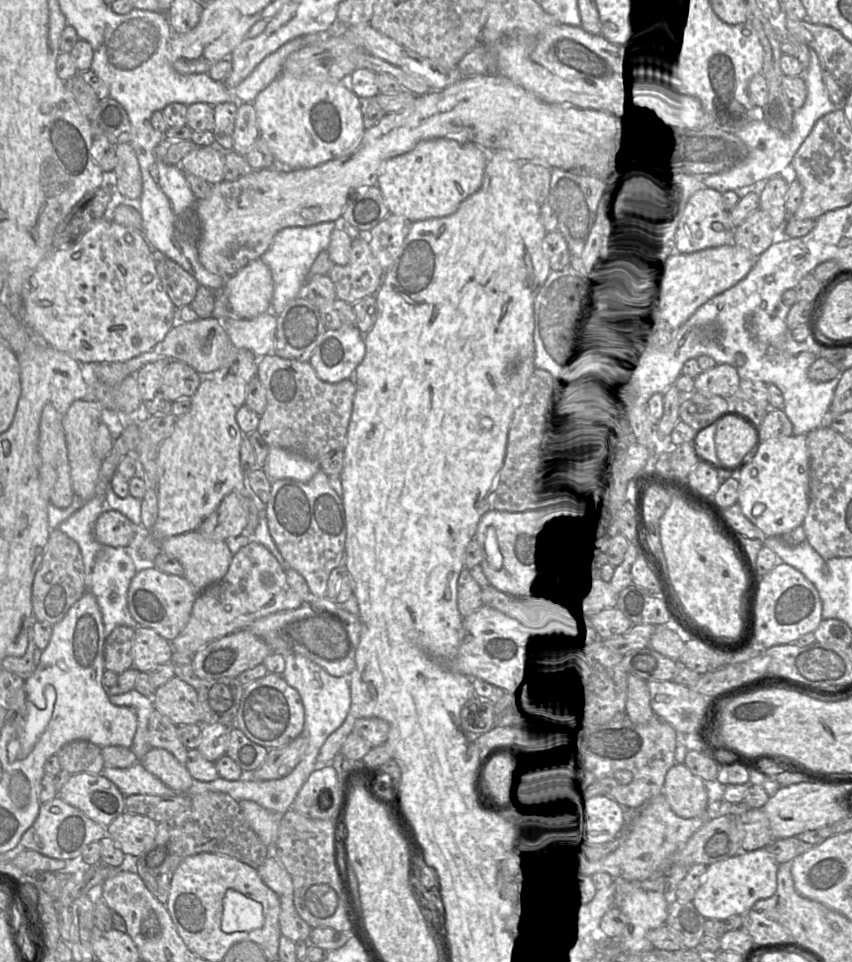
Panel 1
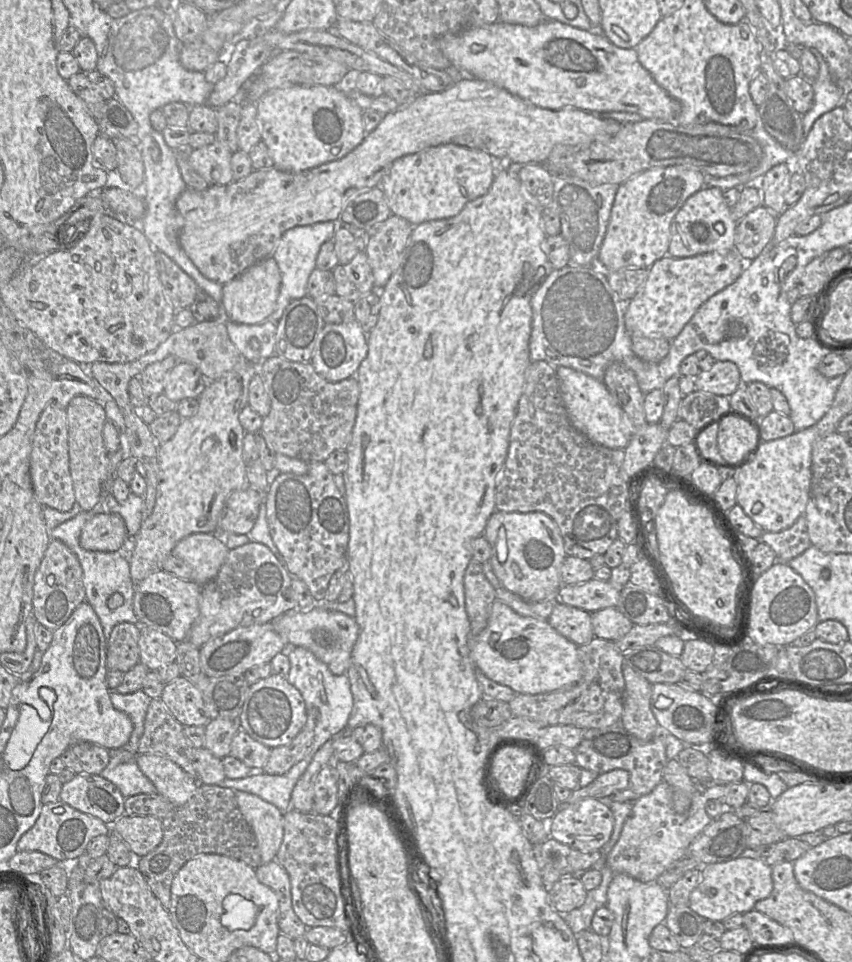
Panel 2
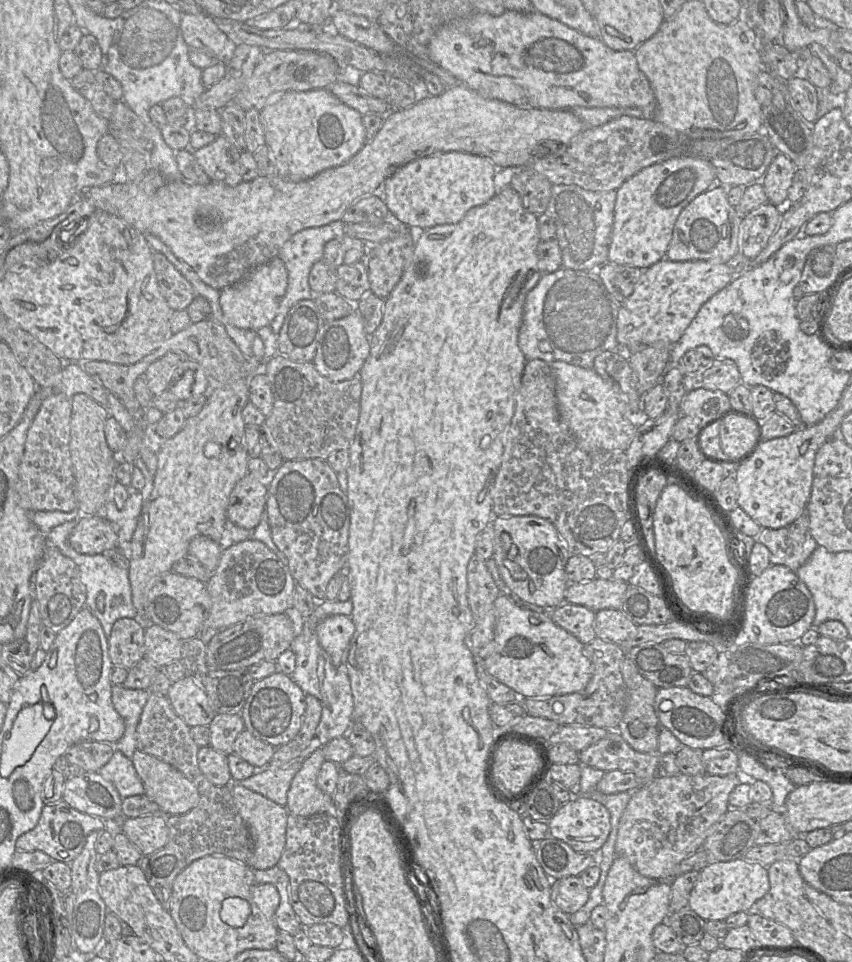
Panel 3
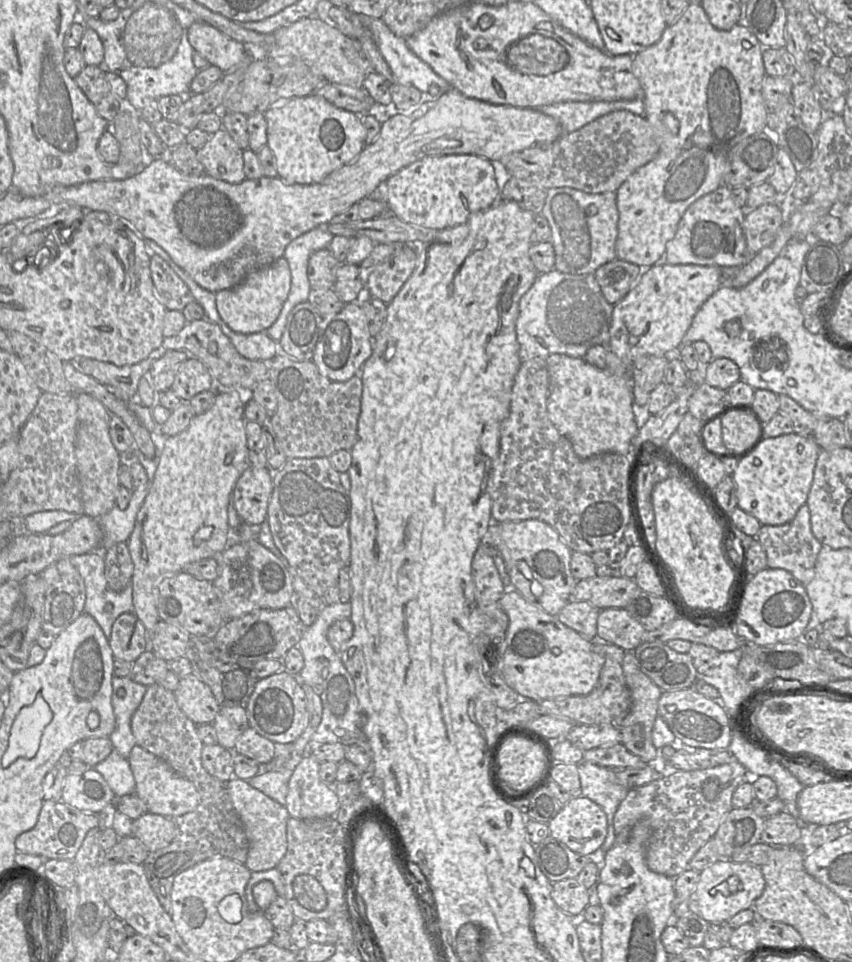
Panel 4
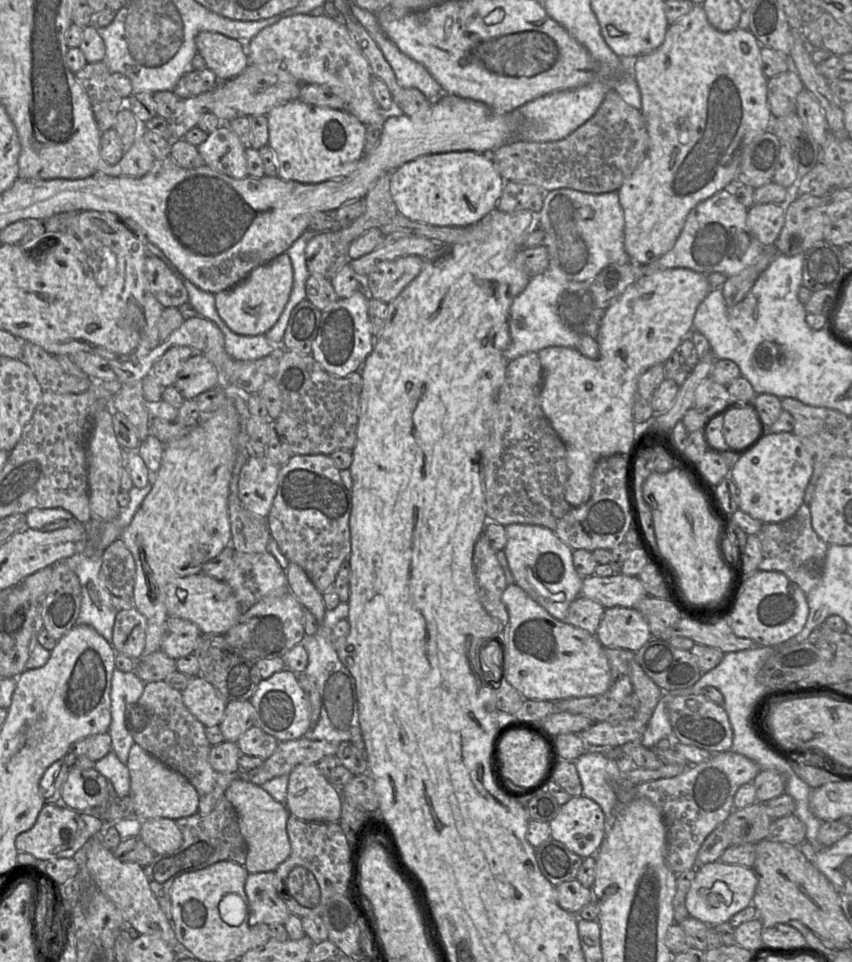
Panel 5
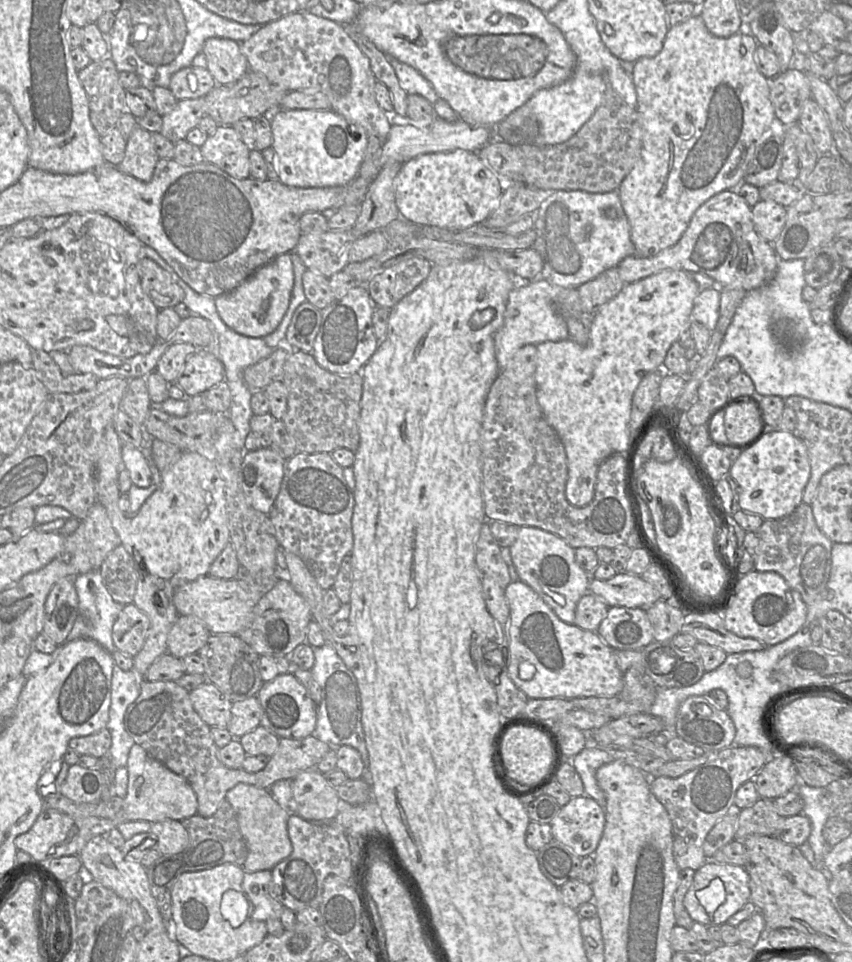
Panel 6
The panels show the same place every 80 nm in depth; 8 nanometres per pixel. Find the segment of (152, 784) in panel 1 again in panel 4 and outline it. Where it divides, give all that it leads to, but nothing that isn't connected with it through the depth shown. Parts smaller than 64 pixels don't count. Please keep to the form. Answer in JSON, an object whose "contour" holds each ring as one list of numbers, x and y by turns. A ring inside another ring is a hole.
{"contour":[[115,749,105,760,95,765,94,769,103,776,115,797,135,794,136,783,129,761]]}

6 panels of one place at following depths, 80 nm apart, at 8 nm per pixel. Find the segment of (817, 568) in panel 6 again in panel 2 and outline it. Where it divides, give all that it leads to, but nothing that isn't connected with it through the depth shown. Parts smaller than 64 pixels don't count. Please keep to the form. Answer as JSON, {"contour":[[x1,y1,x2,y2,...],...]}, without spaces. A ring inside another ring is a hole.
{"contour":[[805,514,787,529,779,532,763,531,759,540,774,550,779,561,787,563,812,545]]}

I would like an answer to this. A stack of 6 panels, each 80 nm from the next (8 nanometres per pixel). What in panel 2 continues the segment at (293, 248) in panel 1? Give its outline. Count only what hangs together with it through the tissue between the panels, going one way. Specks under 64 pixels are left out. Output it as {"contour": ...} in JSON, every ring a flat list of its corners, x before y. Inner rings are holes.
{"contour":[[327,221,308,226,297,226,282,235,271,256,278,264,282,280,275,309,269,319,278,323,285,308,293,300,307,296,308,278,316,268,316,259,320,248,325,242,333,240,338,224,339,222]]}

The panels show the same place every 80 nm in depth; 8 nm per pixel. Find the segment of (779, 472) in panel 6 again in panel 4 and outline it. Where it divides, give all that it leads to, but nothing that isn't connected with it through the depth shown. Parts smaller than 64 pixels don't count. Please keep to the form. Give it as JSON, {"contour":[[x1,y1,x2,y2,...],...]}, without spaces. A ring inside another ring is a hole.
{"contour":[[794,432,777,437,765,437,757,449,739,461,732,474,736,484,738,507,754,516,762,525,782,525,791,521,807,501,814,470,821,448,811,439]]}

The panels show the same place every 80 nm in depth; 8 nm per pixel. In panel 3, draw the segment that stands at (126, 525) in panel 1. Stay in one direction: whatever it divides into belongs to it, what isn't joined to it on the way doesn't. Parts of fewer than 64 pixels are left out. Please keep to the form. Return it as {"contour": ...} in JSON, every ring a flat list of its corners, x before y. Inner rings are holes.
{"contour":[[102,514,82,515,69,536,69,544,81,554,101,554,119,546,117,533,118,526]]}

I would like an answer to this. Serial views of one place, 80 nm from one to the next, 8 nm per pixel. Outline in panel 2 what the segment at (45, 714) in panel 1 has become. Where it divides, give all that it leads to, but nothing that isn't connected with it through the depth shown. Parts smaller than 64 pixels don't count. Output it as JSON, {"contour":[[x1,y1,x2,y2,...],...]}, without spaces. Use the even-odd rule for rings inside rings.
{"contour":[[24,703,20,707,19,719,3,753,6,768,20,770,29,763,51,722,52,720,43,720,30,704]]}

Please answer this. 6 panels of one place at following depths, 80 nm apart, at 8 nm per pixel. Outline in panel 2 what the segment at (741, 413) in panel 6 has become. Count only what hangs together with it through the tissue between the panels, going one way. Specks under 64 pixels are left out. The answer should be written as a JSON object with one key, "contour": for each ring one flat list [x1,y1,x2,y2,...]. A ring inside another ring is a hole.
{"contour":[[729,416,718,424,718,448,725,464,735,464,756,442,755,429,746,421]]}

